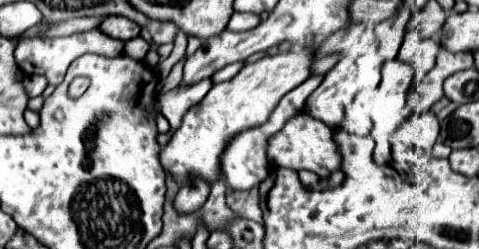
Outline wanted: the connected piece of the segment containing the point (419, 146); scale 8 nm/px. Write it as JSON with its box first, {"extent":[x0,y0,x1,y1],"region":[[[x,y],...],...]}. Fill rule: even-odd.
{"extent":[391,113,439,165],"region":[[[415,113],[407,119],[407,127],[401,127],[391,139],[391,153],[397,163],[425,165],[431,159],[431,149],[439,135],[437,117],[427,113]]]}

